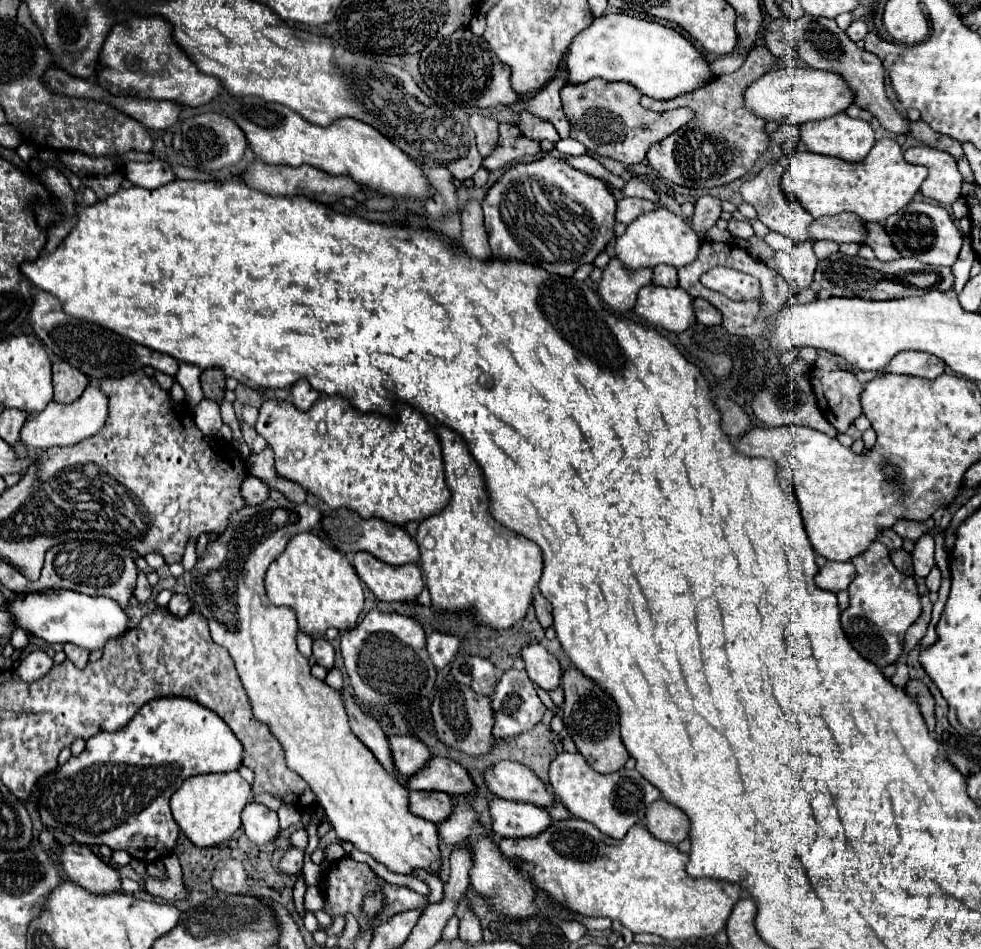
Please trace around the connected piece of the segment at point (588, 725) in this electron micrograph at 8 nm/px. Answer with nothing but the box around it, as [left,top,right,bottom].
[562,666,630,774]

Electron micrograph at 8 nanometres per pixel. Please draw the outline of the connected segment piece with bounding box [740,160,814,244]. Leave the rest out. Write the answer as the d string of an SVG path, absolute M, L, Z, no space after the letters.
M778 160L768 164L756 178L752 178L750 182L744 182L740 186L740 194L748 204L752 204L756 208L758 220L762 224L766 224L770 230L776 230L776 232L788 236L794 244L798 244L798 242L814 242L814 238L808 234L808 226L812 222L812 216L806 210L802 210L802 206L794 204L786 196L786 192L782 192L782 172L784 172L784 166Z

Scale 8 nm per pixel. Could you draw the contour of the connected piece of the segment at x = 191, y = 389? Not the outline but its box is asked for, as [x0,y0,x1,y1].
[176,364,204,410]

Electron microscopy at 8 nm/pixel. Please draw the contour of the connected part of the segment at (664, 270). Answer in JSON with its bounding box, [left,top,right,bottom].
[652,264,678,286]

